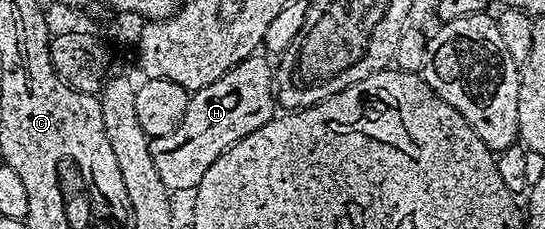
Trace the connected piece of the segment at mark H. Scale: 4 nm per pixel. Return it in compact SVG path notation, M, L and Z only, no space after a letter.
M255 53L238 63L220 81L212 81L204 89L193 92L190 104L184 113L184 121L171 135L151 139L150 152L156 164L156 173L164 181L166 190L188 190L193 192L198 182L208 173L208 165L216 161L236 141L248 137L260 125L275 118L276 87L274 91L274 71L262 53Z

